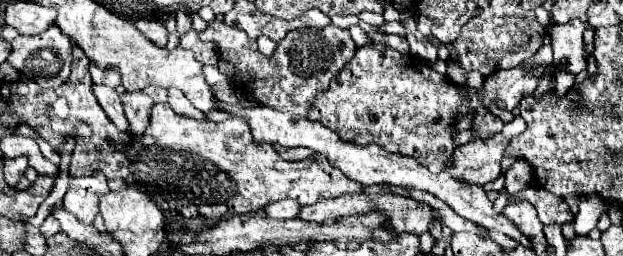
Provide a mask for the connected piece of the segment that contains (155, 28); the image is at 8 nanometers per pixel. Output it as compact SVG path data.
M139 19L135 21L135 27L157 47L165 47L167 45L167 29L161 21L153 21L153 19Z

